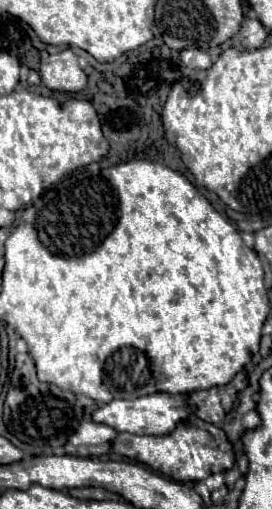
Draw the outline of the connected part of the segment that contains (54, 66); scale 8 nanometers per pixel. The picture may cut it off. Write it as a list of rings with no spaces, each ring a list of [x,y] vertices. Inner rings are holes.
[[[70,48],[42,60],[40,76],[50,90],[60,92],[80,92],[88,82],[84,70],[78,66],[76,54]]]

